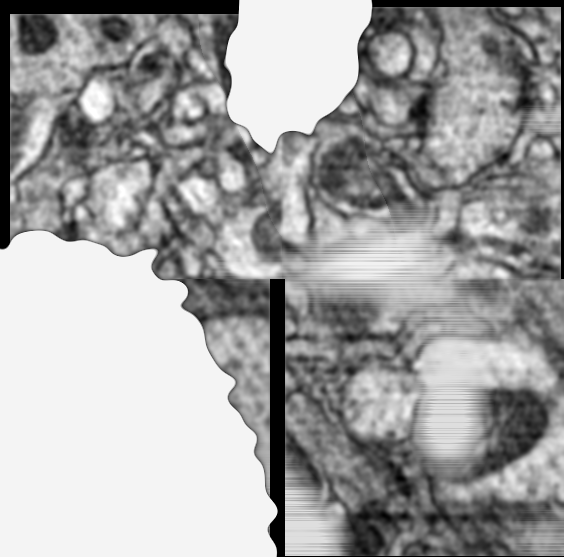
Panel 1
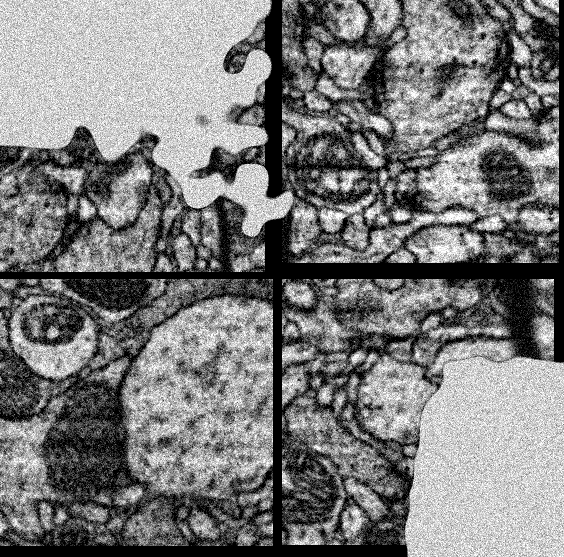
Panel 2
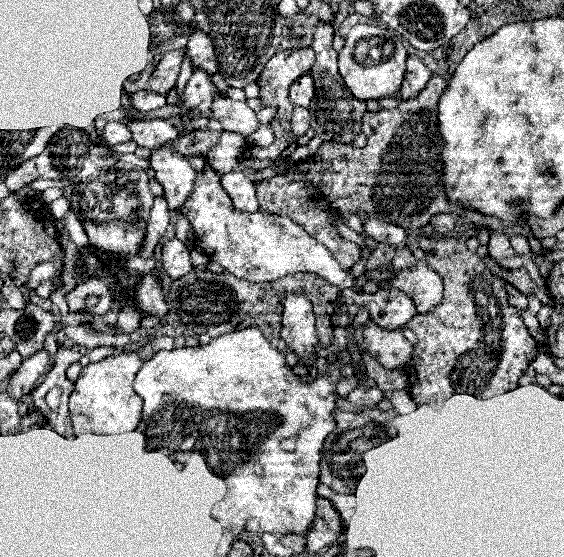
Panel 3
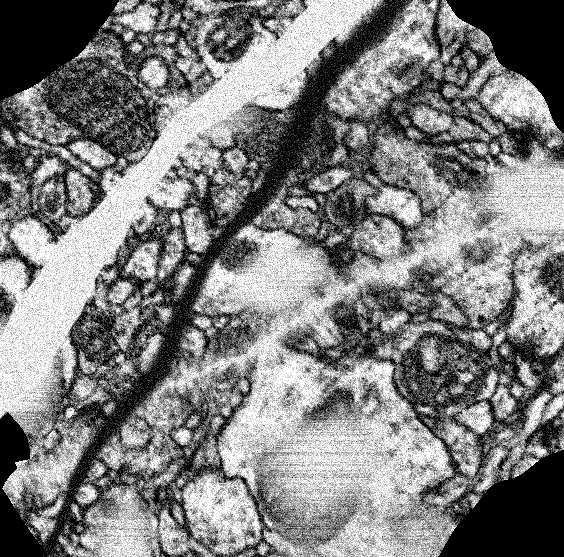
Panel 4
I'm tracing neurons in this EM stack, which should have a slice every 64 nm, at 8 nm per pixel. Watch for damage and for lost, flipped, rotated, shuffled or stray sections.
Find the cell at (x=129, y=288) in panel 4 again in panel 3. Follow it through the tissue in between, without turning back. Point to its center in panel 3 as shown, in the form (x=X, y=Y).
(x=114, y=132)

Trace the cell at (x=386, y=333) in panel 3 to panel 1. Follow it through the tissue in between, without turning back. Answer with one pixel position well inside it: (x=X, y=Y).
(x=392, y=108)

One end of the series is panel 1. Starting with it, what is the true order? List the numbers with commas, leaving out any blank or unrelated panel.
1, 2, 4, 3

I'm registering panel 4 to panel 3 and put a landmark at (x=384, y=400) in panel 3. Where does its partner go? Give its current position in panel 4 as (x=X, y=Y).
(x=414, y=311)

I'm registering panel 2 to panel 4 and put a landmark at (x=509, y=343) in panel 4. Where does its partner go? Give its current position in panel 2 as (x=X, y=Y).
(x=397, y=183)

